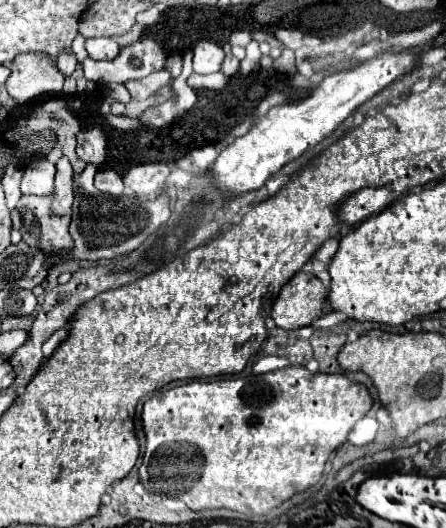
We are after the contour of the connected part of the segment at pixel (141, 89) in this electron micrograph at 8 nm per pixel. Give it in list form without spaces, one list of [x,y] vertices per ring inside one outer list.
[[[159,70],[159,72],[149,74],[147,78],[129,80],[125,86],[127,86],[127,90],[131,92],[133,100],[147,100],[147,98],[151,98],[153,94],[157,94],[159,88],[167,86],[169,80],[171,80],[171,74],[169,74],[167,70]]]

